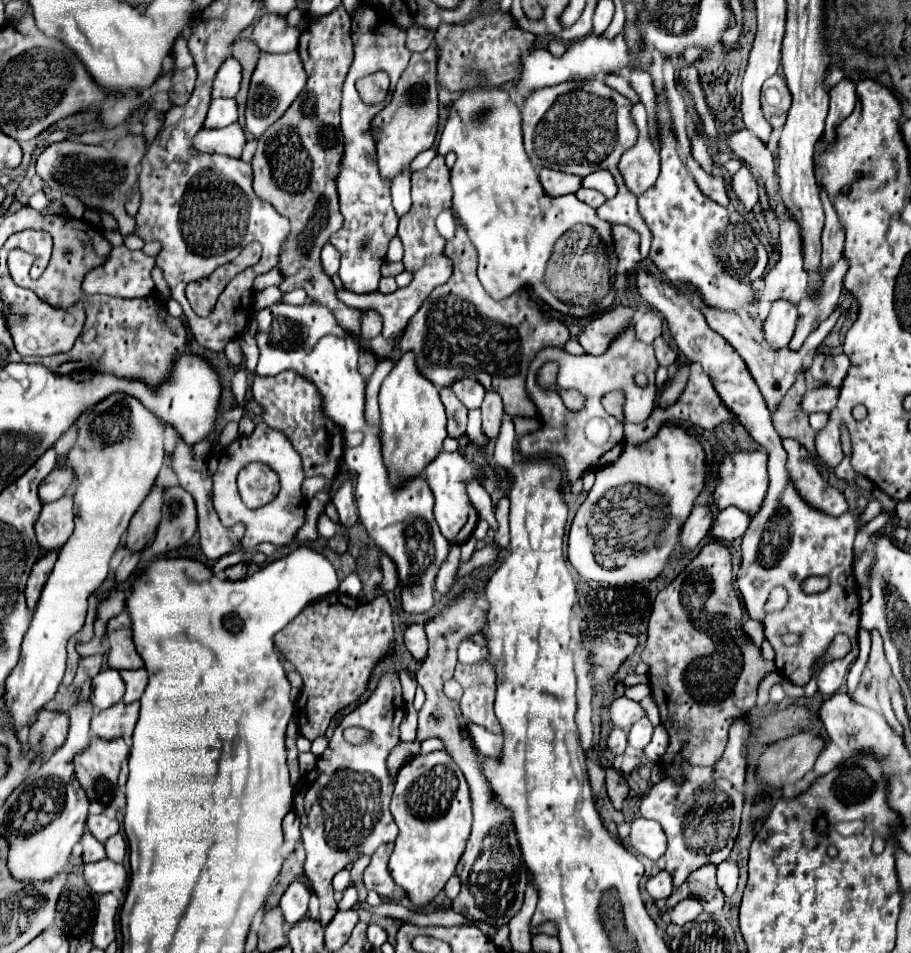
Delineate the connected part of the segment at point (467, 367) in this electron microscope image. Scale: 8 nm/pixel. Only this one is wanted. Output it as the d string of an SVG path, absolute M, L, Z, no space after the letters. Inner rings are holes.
M460 225L454 239L446 243L444 253L452 259L454 273L428 295L418 313L408 321L400 337L400 351L414 353L418 371L436 387L450 387L458 379L472 377L486 389L498 391L510 415L538 419L536 407L526 393L526 371L530 359L540 349L562 347L570 339L566 325L542 309L526 287L504 301L494 301L486 295L476 277L476 247Z

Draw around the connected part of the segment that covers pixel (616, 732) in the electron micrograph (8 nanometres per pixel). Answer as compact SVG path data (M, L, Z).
M614 727L614 729L608 733L608 749L610 749L614 755L622 755L624 749L626 749L626 745L628 745L628 741L626 741L626 731Z

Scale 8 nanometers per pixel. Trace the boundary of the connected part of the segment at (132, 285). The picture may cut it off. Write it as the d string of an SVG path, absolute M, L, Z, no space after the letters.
M126 245L114 247L108 261L102 267L92 269L86 279L84 279L84 293L86 297L94 293L104 293L104 295L116 295L116 297L146 297L154 293L154 281L152 281L152 271L154 267L154 257L146 257L142 251L130 251Z

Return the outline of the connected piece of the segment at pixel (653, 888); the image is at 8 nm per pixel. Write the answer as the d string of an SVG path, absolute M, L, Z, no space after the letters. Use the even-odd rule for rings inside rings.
M660 871L652 877L648 877L646 881L646 893L654 899L654 901L660 901L660 899L668 899L670 893L672 893L674 885L672 885L672 875L668 875L666 871Z

